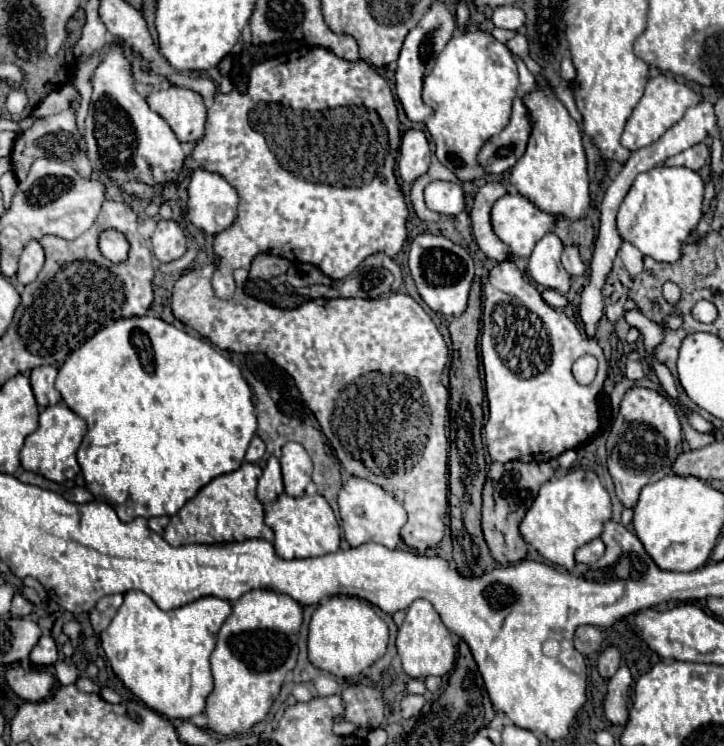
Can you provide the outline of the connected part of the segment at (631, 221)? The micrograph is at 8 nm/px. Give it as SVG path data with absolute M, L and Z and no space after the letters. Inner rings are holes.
M659 164L653 170L639 174L617 214L621 238L657 262L677 262L681 258L683 244L689 240L697 228L697 222L701 220L703 190L705 186L699 172L687 170L685 166L671 168Z

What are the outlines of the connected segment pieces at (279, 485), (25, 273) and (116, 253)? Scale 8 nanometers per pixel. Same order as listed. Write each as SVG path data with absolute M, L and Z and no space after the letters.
M275 456L267 460L267 466L263 468L263 476L259 478L257 486L257 498L263 504L269 504L277 500L277 496L283 494L283 478L281 478L281 466Z
M31 240L21 254L19 260L19 272L17 272L17 280L21 284L29 284L37 278L39 270L43 268L43 248L39 244L39 240Z
M105 230L99 238L99 246L101 246L101 252L105 258L109 258L111 262L123 262L127 258L127 250L129 250L129 244L127 240L123 238L123 234L115 232L115 230Z

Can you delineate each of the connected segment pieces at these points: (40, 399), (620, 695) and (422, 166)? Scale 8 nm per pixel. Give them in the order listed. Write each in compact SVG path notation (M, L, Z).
M37 366L35 370L31 370L31 388L35 394L35 400L41 408L51 406L61 402L61 394L55 390L55 376L57 376L57 368L53 366Z
M619 666L619 670L607 680L607 700L605 700L605 716L613 724L625 724L629 718L627 698L629 698L631 672L627 666Z
M409 128L403 134L401 148L399 148L399 174L405 182L415 182L419 176L423 176L429 168L429 142L425 138L423 130Z

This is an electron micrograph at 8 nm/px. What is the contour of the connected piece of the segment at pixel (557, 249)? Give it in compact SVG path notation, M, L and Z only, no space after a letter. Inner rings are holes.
M555 234L543 236L529 256L527 270L539 286L551 288L565 296L571 288L571 276L561 266L561 250L563 244Z

